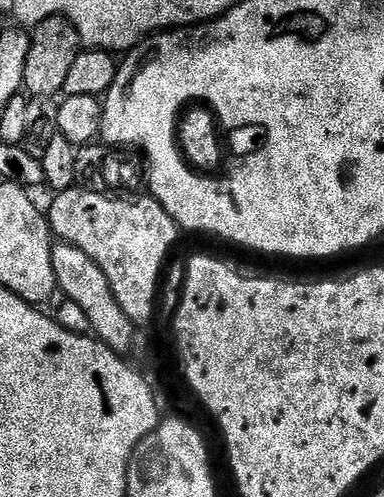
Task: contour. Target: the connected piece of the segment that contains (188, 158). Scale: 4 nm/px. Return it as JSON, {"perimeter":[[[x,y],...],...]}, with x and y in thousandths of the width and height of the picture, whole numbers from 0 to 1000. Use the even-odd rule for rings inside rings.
{"perimeter":[[[534,191],[479,199],[471,215],[451,223],[451,304],[461,304],[471,336],[482,336],[503,360],[523,360],[523,368],[596,368],[596,360],[607,360],[607,344],[659,320],[659,312],[690,304],[698,288],[701,256],[680,256],[680,247],[596,256],[596,247],[586,247],[586,231],[565,223],[565,207],[555,207],[555,199],[534,199]]]}

